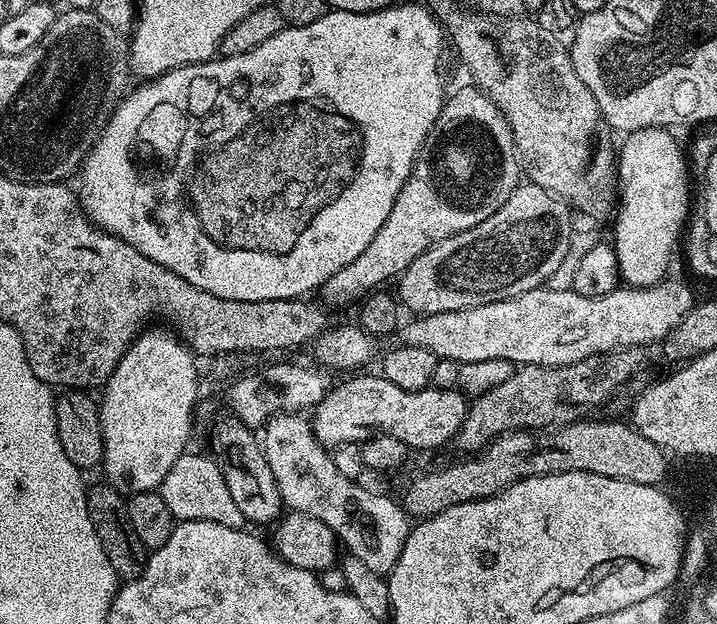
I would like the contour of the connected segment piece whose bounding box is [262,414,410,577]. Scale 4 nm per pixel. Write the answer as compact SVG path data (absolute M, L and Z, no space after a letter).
M303 415L273 416L262 429L262 447L285 509L326 522L337 541L348 547L347 553L365 563L374 574L387 577L394 570L410 531L410 517L403 503L395 504L390 497L355 484L332 461L333 453L318 442Z

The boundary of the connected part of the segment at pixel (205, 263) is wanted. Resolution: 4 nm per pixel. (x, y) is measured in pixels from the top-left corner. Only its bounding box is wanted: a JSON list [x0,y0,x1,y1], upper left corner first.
[78,3,446,300]

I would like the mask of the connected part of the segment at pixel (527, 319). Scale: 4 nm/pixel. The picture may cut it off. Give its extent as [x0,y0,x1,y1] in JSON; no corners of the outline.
[398,278,694,368]

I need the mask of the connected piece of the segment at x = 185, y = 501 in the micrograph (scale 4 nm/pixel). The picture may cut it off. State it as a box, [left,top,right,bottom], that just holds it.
[159,450,246,528]

